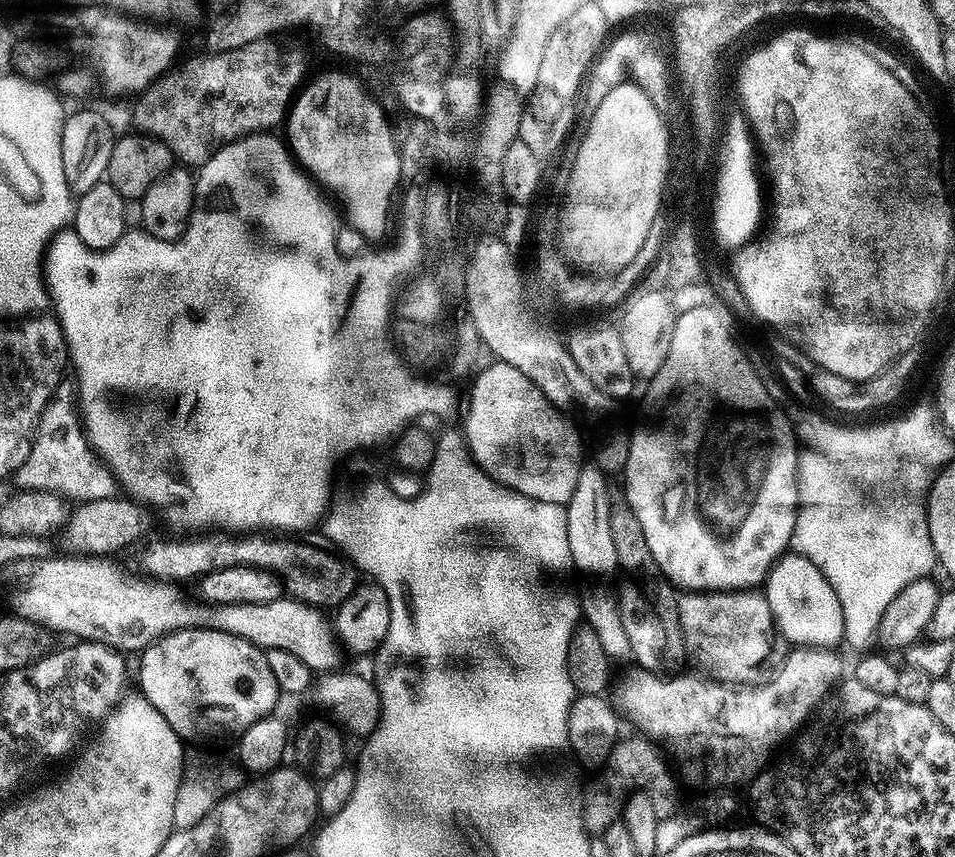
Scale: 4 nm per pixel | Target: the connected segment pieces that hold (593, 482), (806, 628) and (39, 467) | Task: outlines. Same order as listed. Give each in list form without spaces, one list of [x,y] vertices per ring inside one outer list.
[[[595,466],[581,467],[578,486],[570,494],[566,505],[566,538],[570,538],[573,565],[584,572],[600,576],[603,572],[617,571],[614,542],[610,542],[610,516],[608,510],[609,477]]]
[[[793,552],[785,553],[772,565],[764,583],[764,593],[770,606],[779,635],[790,642],[789,645],[805,648],[833,649],[843,641],[844,623],[842,622],[842,608],[838,603],[838,596],[830,586],[828,579],[805,556]]]
[[[49,400],[42,410],[30,447],[14,473],[14,484],[20,490],[52,492],[68,502],[113,499],[108,472],[88,456],[88,448],[84,448],[84,440],[80,440],[80,432],[76,432],[76,420],[68,416],[68,404],[64,404],[64,400],[56,400],[56,404]]]

